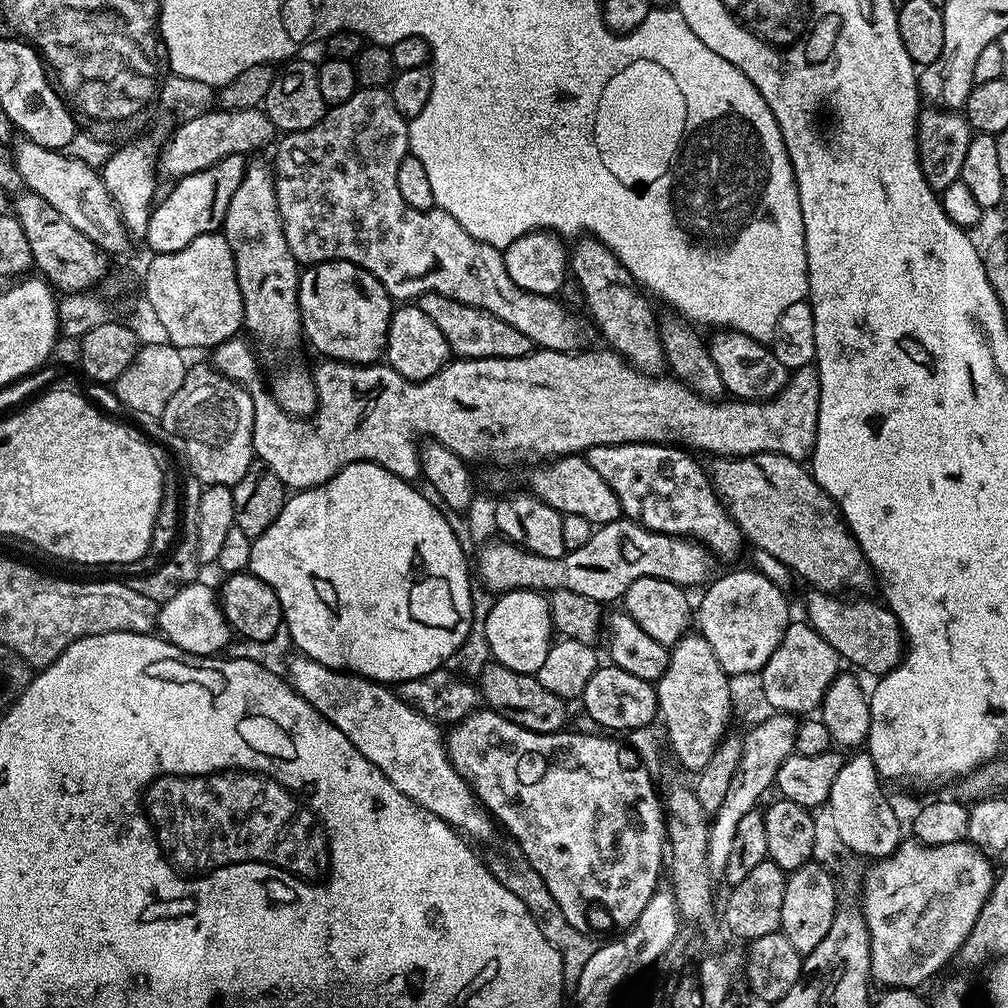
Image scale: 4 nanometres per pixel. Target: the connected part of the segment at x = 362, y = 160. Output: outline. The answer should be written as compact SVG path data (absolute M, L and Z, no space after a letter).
M387 87L360 88L350 98L346 98L346 102L331 105L325 111L323 120L319 120L314 126L310 126L301 132L289 132L283 139L284 141L280 145L278 145L279 143L275 145L275 148L277 147L276 160L274 159L276 197L282 218L282 230L286 234L286 246L290 246L290 254L294 254L297 264L311 266L331 260L345 260L358 265L359 268L366 269L370 274L374 274L374 278L378 278L378 282L382 282L382 286L387 290L393 301L412 302L428 292L442 294L446 298L454 298L463 304L486 310L490 314L494 314L494 318L502 318L502 322L514 326L514 330L522 330L522 334L526 334L526 338L530 338L530 342L537 349L549 352L574 352L585 347L584 339L588 336L590 324L583 315L581 315L582 317L575 316L570 309L563 308L556 296L543 296L522 290L522 286L518 286L514 282L514 278L510 278L510 274L506 274L503 251L490 246L486 242L478 242L478 238L466 234L466 230L462 230L462 226L458 226L458 222L454 222L454 218L450 218L450 214L446 214L441 208L428 208L425 212L414 210L408 205L406 198L402 198L402 194L398 191L398 166L402 166L402 158L409 155L408 120L400 113L398 106L394 106L394 98Z

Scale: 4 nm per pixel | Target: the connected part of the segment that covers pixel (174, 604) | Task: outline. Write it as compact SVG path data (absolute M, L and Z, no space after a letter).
M203 582L188 584L174 598L163 601L158 608L158 632L163 639L178 646L182 651L195 656L216 656L231 640L234 640L232 627L220 608L217 593Z

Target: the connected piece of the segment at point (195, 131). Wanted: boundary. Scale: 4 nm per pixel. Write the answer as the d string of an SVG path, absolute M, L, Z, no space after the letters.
M217 107L215 111L200 112L188 121L184 120L171 133L173 136L169 138L168 145L165 148L163 145L158 152L158 168L163 175L165 172L166 175L172 176L171 178L179 178L198 174L198 170L206 170L227 156L249 154L248 152L262 147L263 144L271 145L272 135L277 135L277 128L260 108L226 110Z

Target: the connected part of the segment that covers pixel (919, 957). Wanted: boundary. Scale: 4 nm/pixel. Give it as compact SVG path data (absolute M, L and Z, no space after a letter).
M908 838L897 846L894 854L873 863L873 868L864 876L864 884L862 880L858 903L870 934L871 979L875 983L877 980L881 989L919 989L919 984L926 983L951 956L953 959L959 953L974 922L978 922L978 914L997 878L988 860L991 859L968 840L950 842L946 846L930 846Z

